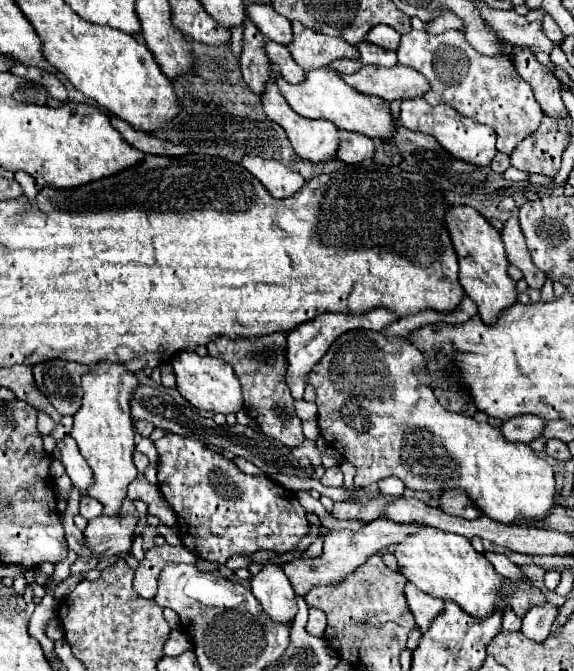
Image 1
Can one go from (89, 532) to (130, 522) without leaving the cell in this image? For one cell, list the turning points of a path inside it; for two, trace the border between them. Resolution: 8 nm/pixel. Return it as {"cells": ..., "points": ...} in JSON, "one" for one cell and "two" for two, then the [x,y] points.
{"cells":"one","points":[[118,531]]}

